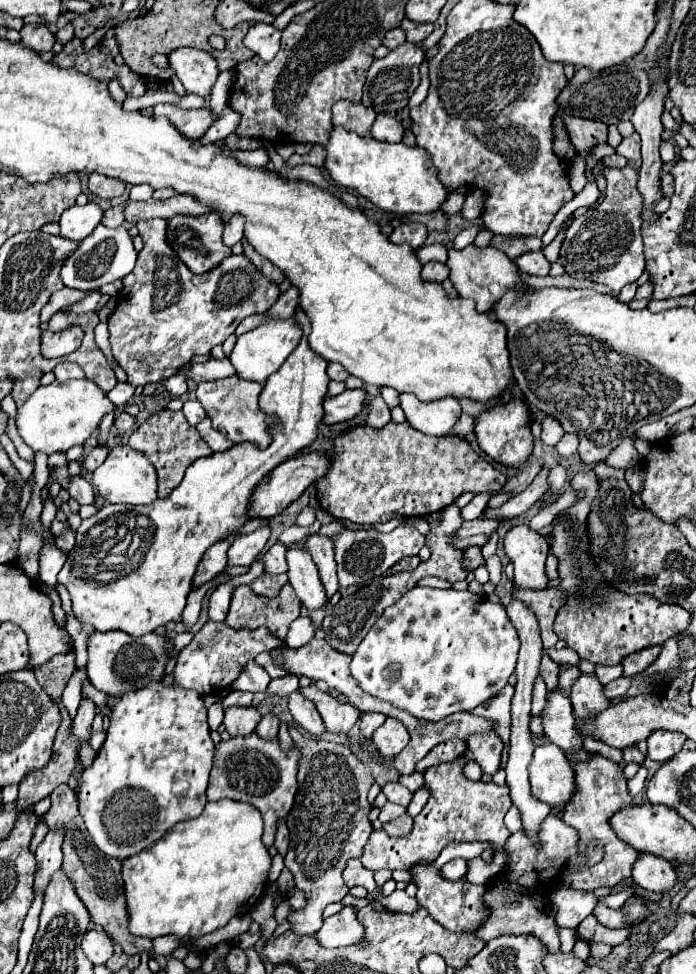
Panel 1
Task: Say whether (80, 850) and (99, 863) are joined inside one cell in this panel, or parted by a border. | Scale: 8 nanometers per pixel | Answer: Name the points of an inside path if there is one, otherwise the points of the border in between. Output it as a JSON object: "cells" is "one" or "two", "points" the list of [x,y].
{"cells":"one","points":[[89,859]]}

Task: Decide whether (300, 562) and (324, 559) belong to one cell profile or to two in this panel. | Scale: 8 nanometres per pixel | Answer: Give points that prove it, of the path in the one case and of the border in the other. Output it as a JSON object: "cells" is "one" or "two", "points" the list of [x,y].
{"cells":"two","points":[[304,547],[317,566],[325,593],[329,599]]}

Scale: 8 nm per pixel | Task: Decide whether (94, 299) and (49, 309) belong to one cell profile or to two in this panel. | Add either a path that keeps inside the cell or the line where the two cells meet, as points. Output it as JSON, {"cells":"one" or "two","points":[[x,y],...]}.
{"cells":"two","points":[[64,310],[65,307],[70,307],[71,305],[76,304],[77,301],[83,300],[88,295],[88,292]]}

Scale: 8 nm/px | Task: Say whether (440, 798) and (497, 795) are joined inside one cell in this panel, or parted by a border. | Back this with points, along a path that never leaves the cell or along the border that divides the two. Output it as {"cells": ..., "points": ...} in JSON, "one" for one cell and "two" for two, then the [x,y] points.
{"cells":"one","points":[[469,799]]}

